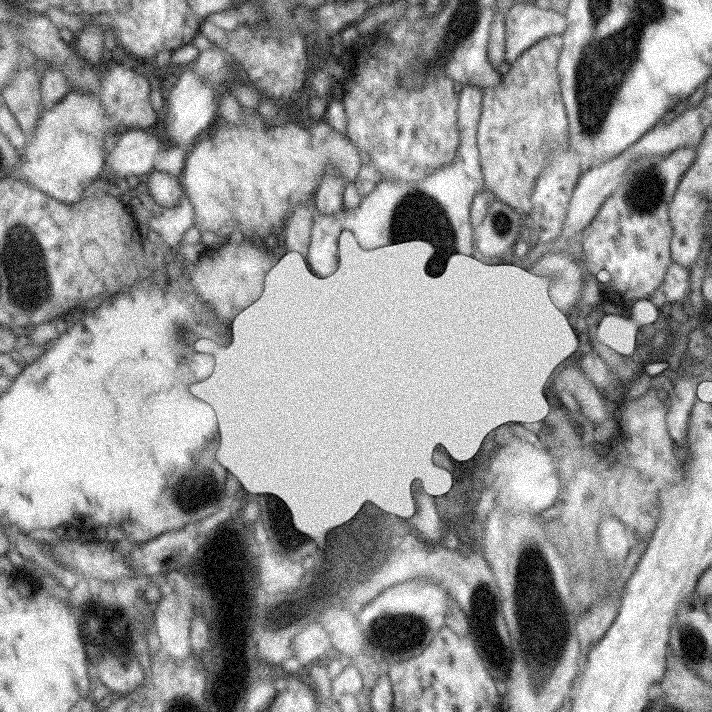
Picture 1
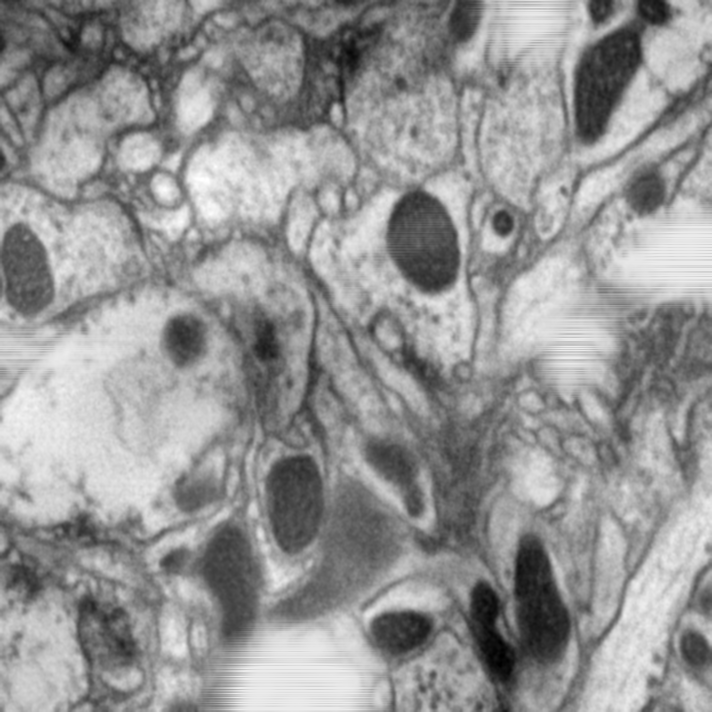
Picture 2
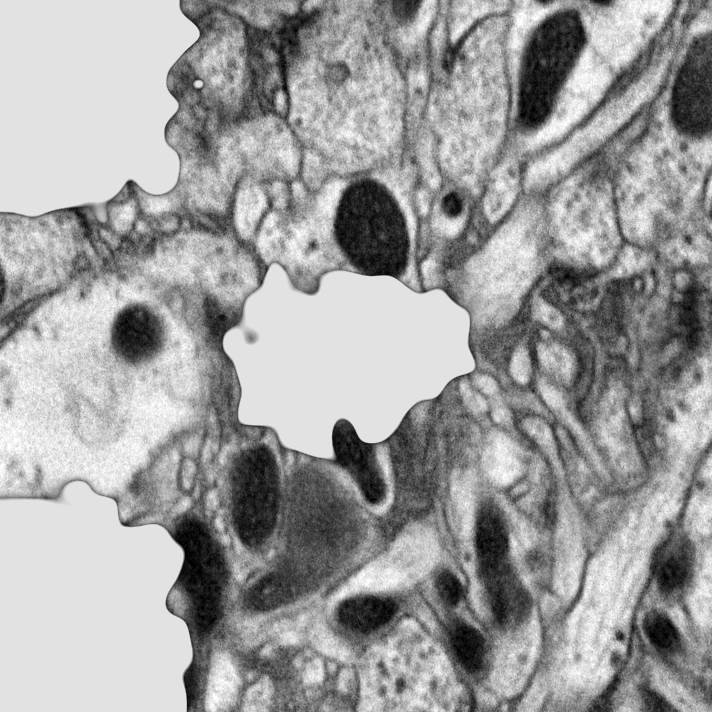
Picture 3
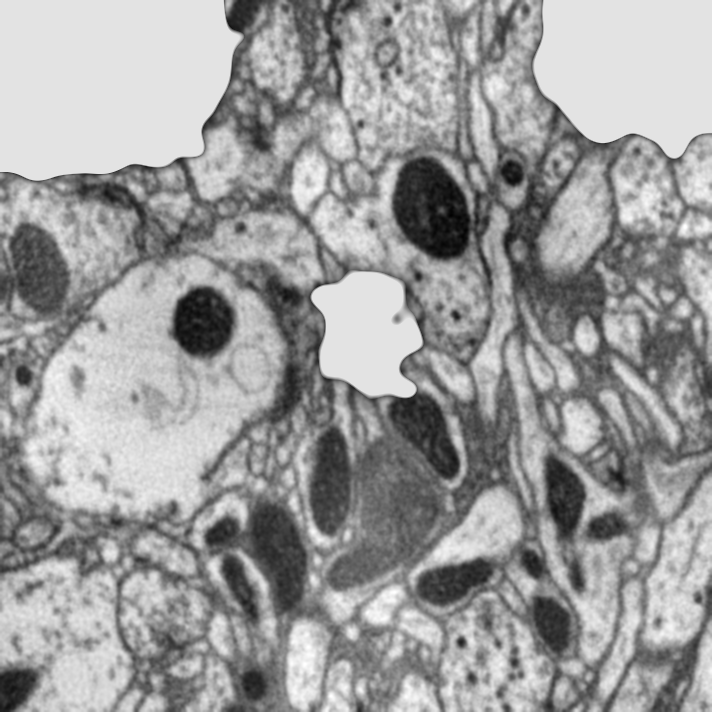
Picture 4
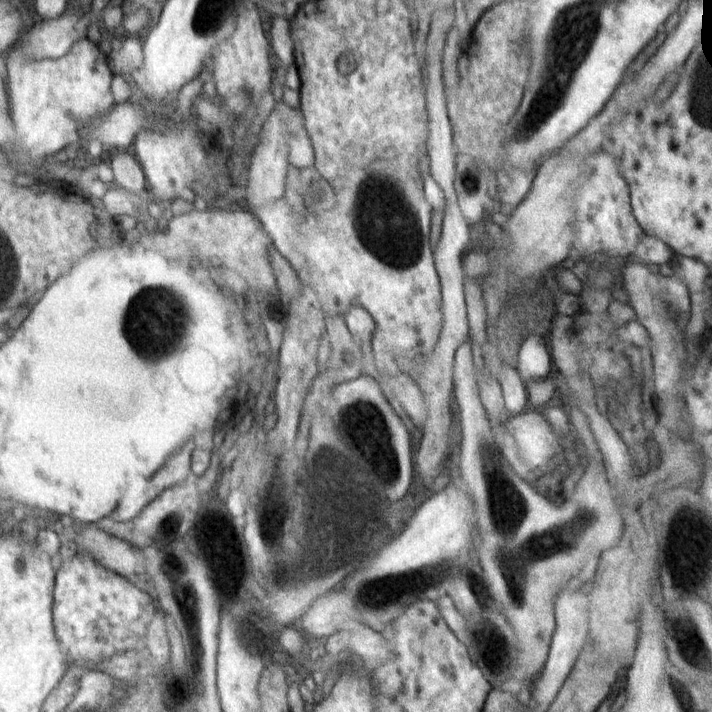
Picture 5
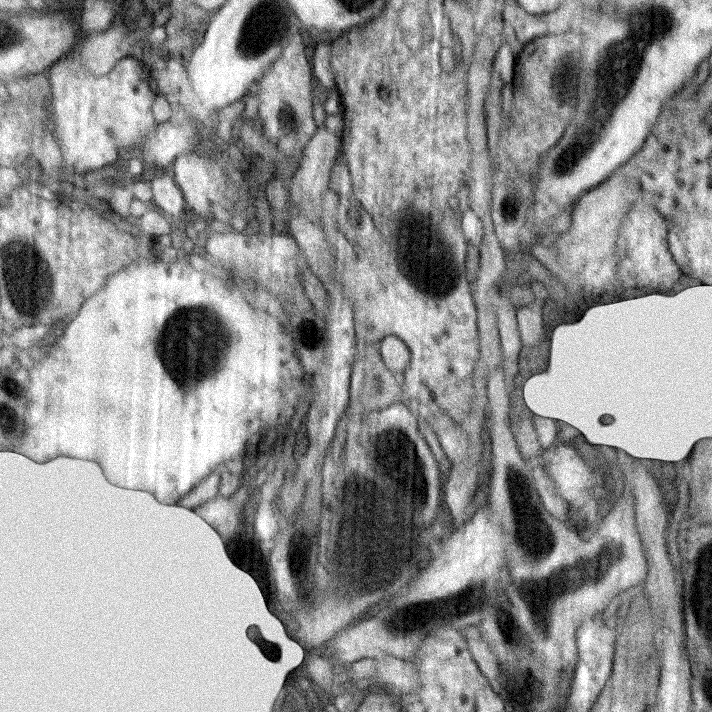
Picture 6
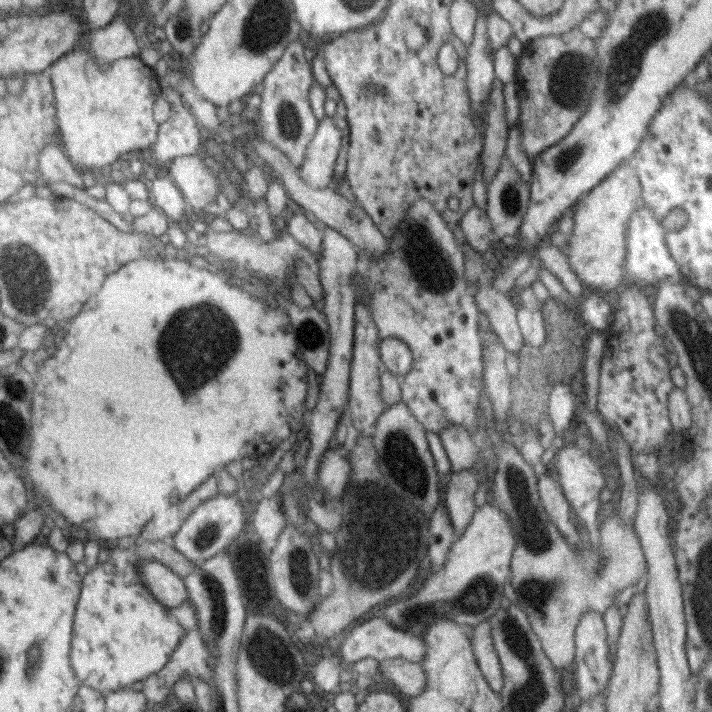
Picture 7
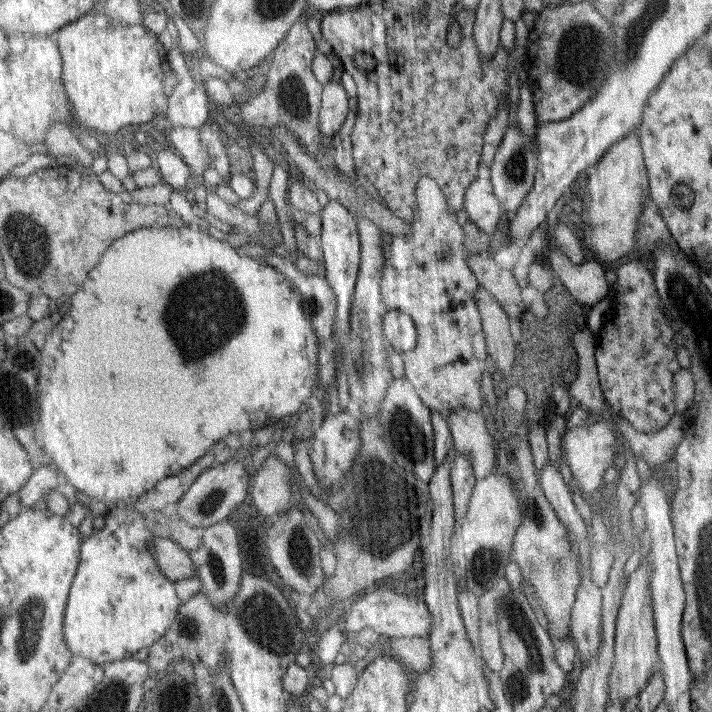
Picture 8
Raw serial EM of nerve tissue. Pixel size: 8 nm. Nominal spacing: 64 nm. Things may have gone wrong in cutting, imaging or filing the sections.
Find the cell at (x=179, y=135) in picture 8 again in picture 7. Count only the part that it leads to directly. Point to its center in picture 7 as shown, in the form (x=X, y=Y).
(x=200, y=187)

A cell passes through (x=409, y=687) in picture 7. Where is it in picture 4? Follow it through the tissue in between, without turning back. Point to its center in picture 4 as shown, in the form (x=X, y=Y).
(x=415, y=624)

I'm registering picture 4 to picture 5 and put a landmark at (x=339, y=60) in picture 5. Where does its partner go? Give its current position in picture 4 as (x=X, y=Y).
(x=376, y=52)

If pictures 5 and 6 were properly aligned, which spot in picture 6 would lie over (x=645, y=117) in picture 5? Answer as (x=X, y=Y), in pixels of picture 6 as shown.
(x=685, y=154)

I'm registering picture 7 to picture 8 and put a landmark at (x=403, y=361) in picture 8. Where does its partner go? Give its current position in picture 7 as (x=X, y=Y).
(x=402, y=388)

